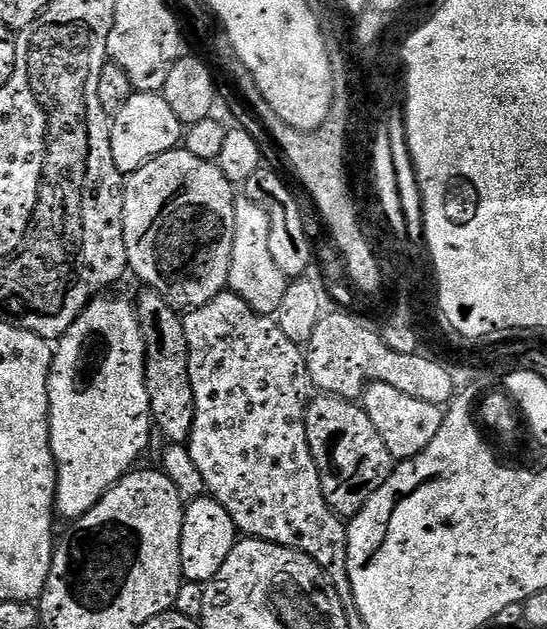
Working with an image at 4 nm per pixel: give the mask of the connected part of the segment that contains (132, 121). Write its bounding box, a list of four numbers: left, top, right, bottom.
[109,92,183,176]

